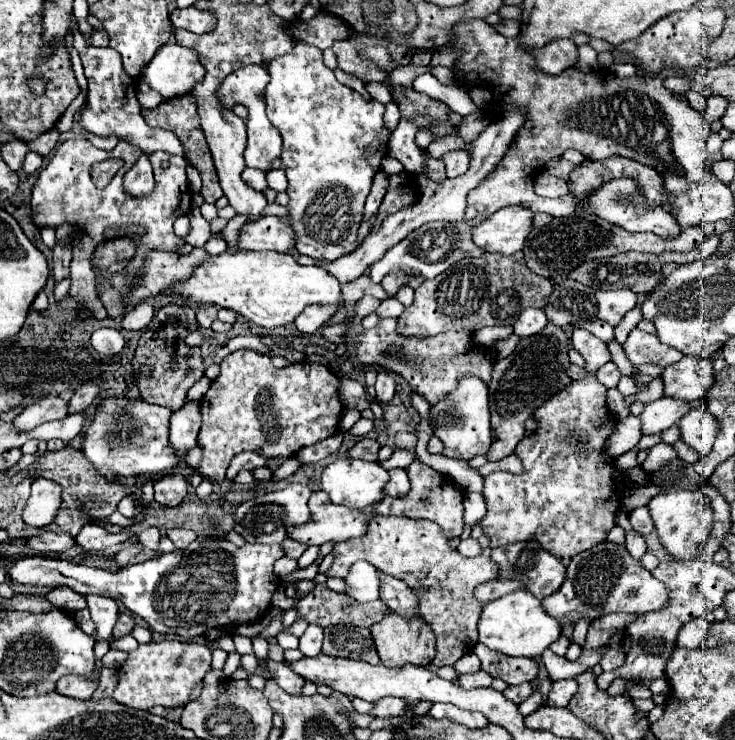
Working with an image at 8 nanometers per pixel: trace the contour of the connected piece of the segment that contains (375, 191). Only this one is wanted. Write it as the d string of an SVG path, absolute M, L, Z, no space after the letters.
M377 172L375 178L373 178L373 186L371 186L371 192L367 196L367 202L365 202L365 212L363 212L363 220L371 218L377 214L379 206L381 206L381 200L385 196L385 190L387 190L387 174L385 172Z

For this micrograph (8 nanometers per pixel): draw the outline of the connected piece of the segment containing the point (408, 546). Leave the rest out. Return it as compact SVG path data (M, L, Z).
M377 516L369 522L369 530L363 538L335 544L333 556L335 560L327 570L327 576L345 578L353 562L367 560L375 568L403 580L415 592L419 598L419 612L437 636L435 658L431 660L435 668L453 666L477 644L477 622L481 618L483 604L475 600L475 588L483 582L495 580L499 574L499 564L483 554L473 558L461 556L435 522Z

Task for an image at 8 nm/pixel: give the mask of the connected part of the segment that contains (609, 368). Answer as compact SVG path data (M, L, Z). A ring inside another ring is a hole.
M607 362L605 366L601 366L595 376L597 376L597 380L599 380L601 384L605 384L607 388L617 386L617 382L619 382L619 370L617 370L617 366L615 366L613 362Z

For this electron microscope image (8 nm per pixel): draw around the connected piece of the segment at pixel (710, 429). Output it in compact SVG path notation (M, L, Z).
M691 408L679 422L681 440L699 452L699 456L705 456L717 436L717 420L703 408Z

